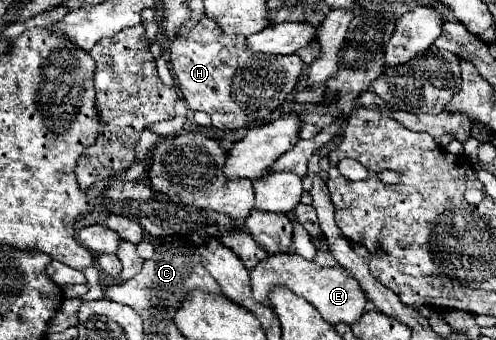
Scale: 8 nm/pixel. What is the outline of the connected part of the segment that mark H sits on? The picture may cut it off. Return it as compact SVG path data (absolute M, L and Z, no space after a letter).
M203 17L187 39L175 39L169 49L171 69L177 73L177 85L191 111L205 111L213 119L213 127L233 131L255 127L285 103L303 75L299 55L267 55L247 49L241 35L225 35L213 19Z

